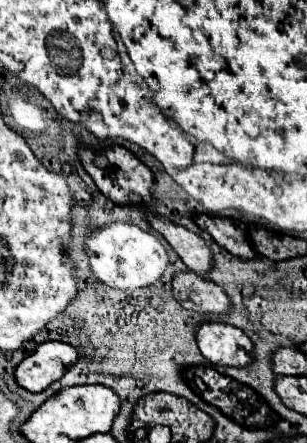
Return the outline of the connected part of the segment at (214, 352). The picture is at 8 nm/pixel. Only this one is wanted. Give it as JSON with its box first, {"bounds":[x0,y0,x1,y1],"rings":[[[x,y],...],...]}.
{"bounds":[196,324,252,366],"rings":[[[198,324],[196,342],[202,356],[214,366],[246,366],[252,358],[252,340],[232,324]]]}

